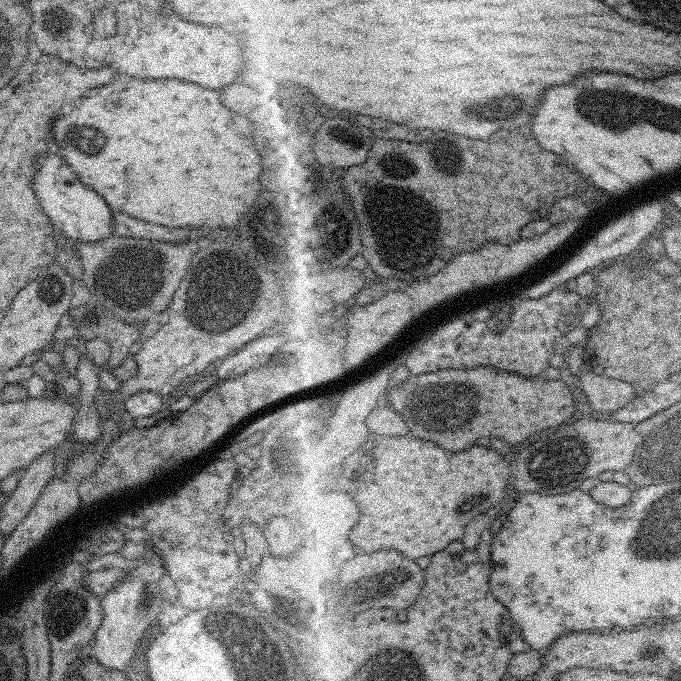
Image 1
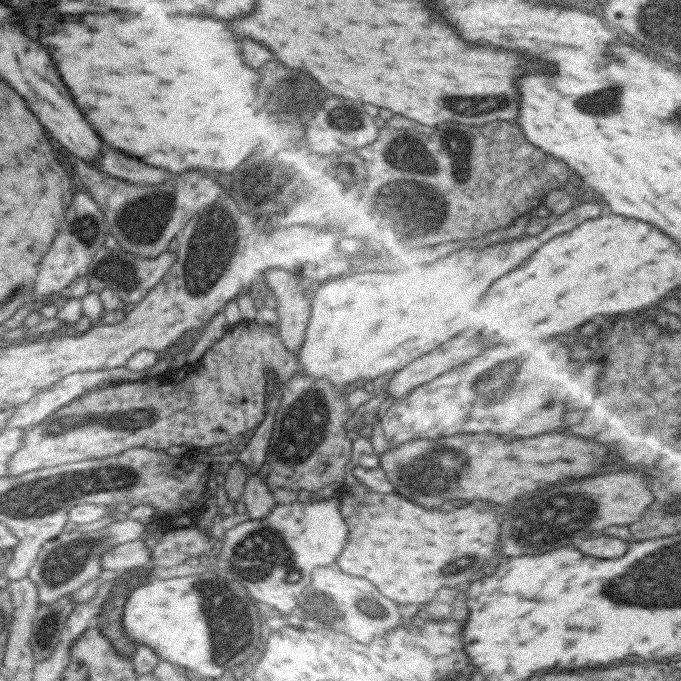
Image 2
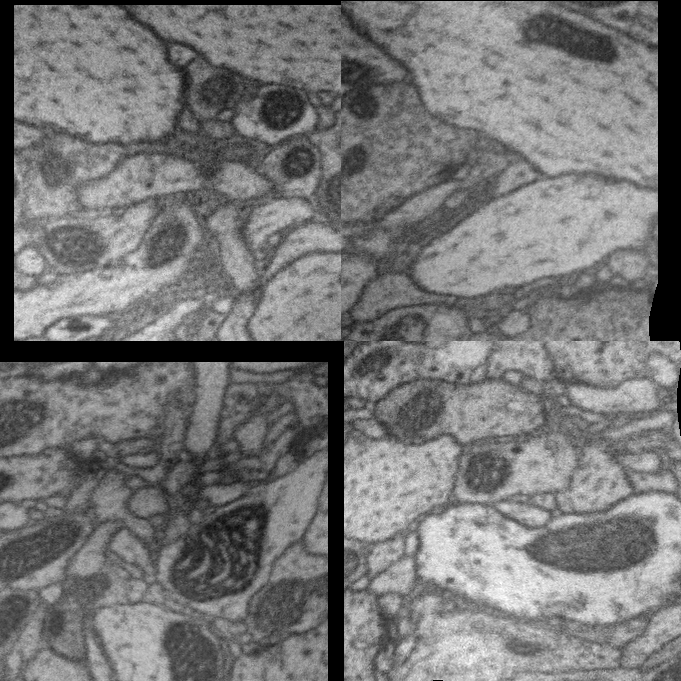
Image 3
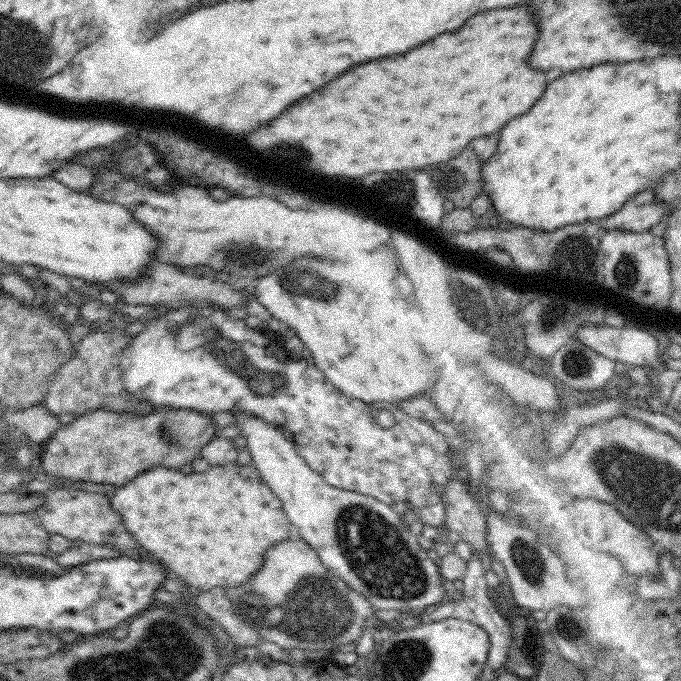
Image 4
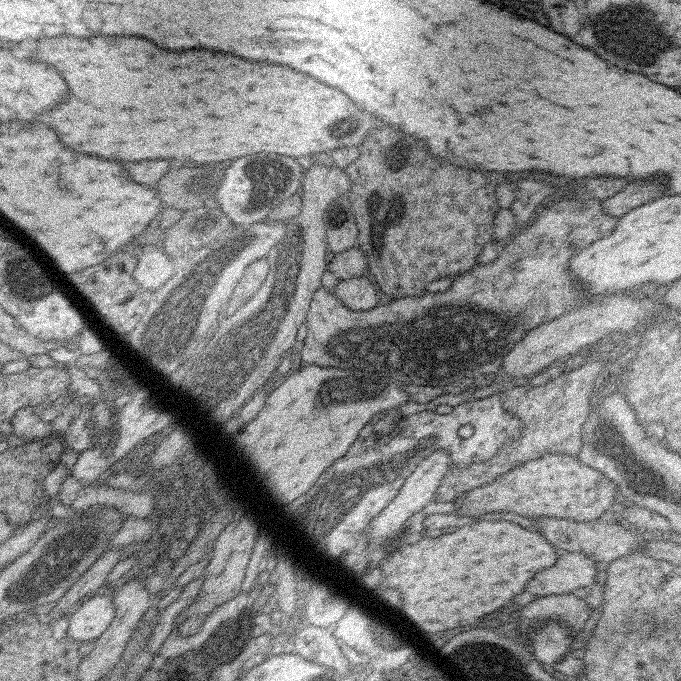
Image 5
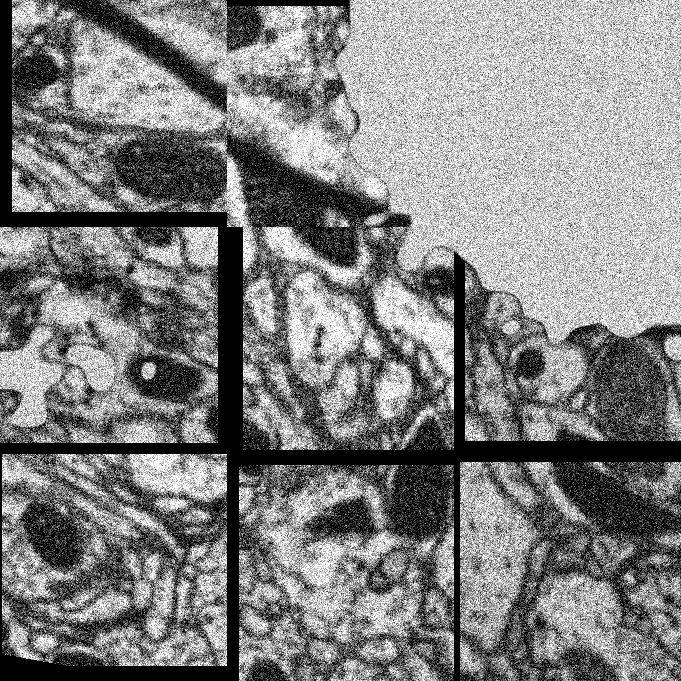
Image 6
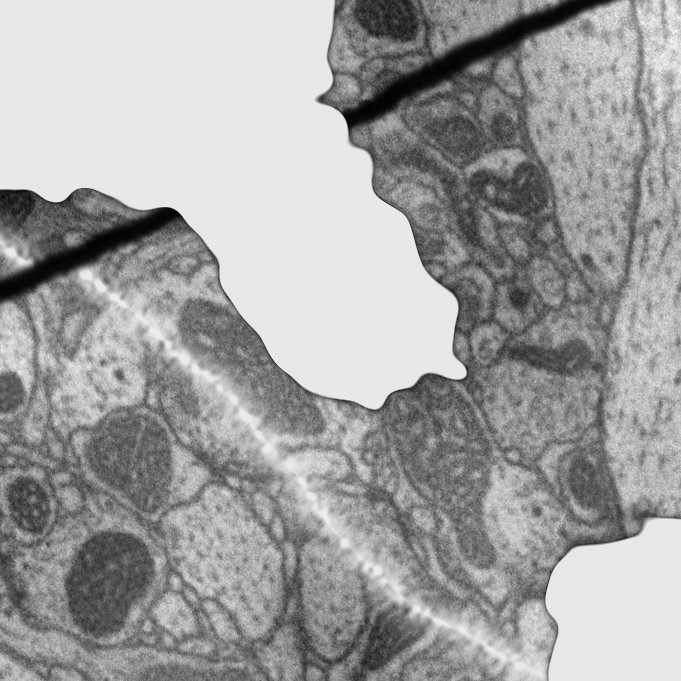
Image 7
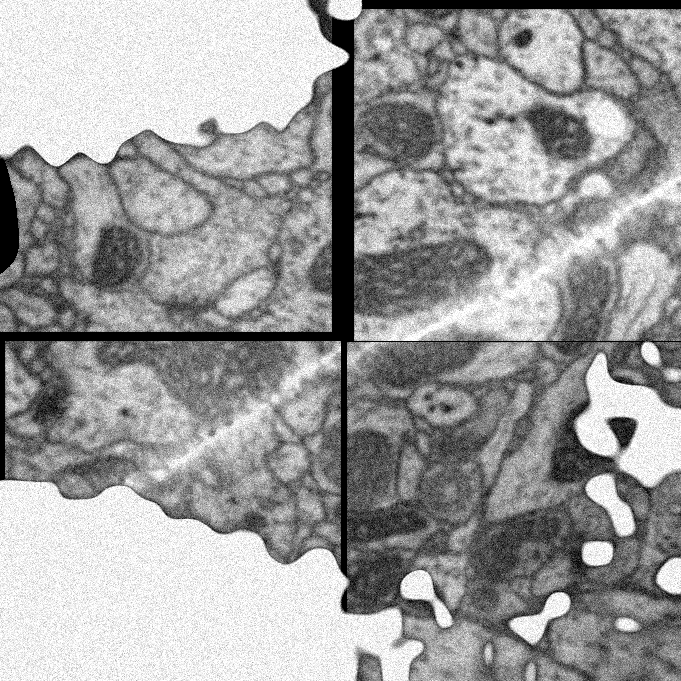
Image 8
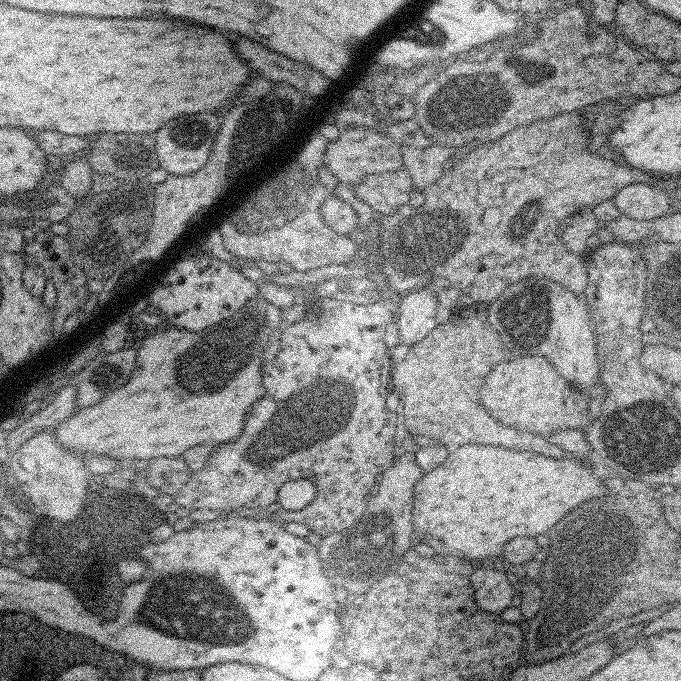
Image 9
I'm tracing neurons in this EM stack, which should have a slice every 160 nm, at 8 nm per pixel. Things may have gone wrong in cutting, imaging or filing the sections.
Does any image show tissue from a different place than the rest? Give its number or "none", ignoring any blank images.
6

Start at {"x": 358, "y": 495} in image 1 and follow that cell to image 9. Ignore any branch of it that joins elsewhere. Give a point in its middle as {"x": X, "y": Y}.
{"x": 485, "y": 495}

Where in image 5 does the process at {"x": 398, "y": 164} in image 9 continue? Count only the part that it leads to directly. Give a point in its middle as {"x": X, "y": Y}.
{"x": 352, "y": 264}

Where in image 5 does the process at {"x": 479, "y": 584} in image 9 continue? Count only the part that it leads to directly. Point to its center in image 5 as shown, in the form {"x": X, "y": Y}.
{"x": 565, "y": 607}

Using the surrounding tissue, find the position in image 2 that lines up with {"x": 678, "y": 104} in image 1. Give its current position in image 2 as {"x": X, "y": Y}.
{"x": 680, "y": 115}

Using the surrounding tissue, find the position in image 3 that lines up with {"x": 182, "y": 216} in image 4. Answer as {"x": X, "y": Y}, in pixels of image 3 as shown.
{"x": 427, "y": 222}

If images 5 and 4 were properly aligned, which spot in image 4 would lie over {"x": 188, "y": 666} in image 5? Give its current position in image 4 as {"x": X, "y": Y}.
{"x": 522, "y": 614}

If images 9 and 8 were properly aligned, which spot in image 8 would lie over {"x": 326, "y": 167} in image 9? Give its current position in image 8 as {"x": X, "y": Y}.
{"x": 288, "y": 462}

